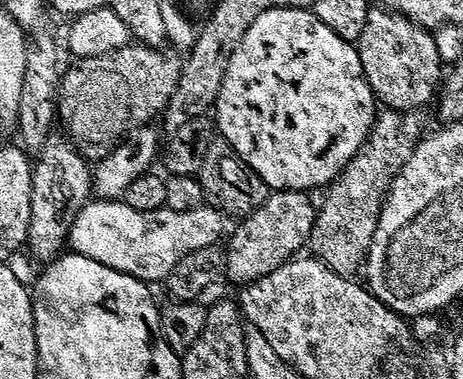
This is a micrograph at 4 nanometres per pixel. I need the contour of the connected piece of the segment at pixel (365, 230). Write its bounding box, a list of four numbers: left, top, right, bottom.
[310,108,425,276]

